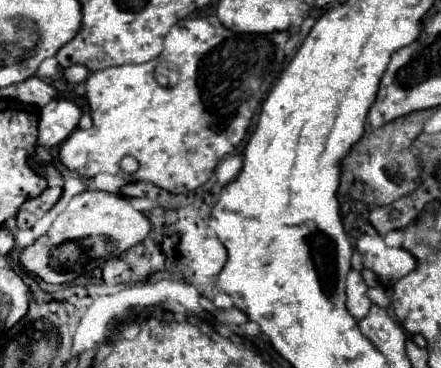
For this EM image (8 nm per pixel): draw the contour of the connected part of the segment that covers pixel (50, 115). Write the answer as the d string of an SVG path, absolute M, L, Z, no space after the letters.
M53 100L39 112L37 144L45 148L59 146L77 126L81 110L69 100Z

